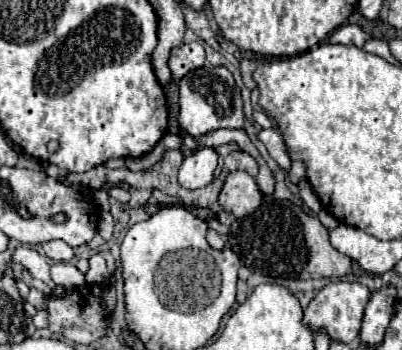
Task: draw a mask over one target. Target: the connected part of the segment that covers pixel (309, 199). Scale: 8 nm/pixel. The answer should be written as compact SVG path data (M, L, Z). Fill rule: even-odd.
M303 180L301 184L299 184L299 194L301 194L301 198L303 198L303 202L315 212L315 214L319 214L323 208L321 208L321 202L319 202L319 198L315 196L315 192L313 192L313 188L309 186L309 182L307 180Z

